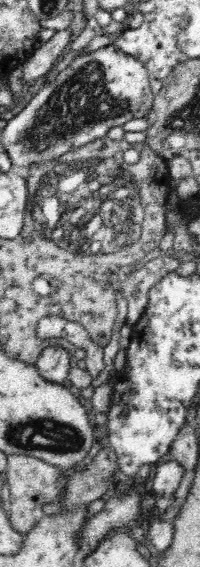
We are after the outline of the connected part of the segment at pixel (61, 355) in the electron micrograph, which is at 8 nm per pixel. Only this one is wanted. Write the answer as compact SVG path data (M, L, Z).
M49 346L40 351L34 365L44 381L62 384L67 380L70 357L65 348Z

